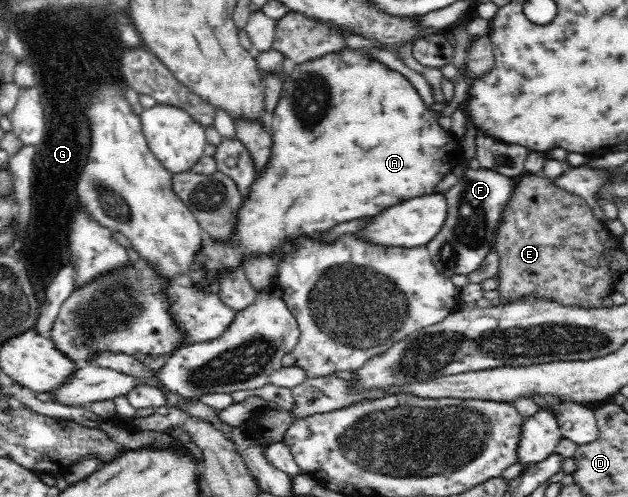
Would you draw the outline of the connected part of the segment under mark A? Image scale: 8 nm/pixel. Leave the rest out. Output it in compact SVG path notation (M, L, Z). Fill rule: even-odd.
M348 46L342 47L340 51L327 53L322 57L316 57L316 59L297 64L292 73L284 76L282 93L280 93L280 99L278 99L278 105L274 107L273 114L269 116L268 129L273 141L272 157L268 161L268 168L264 168L264 173L254 181L247 198L243 201L240 215L238 215L240 219L238 219L237 228L233 235L233 242L230 244L230 242L218 242L214 239L208 239L202 248L203 263L205 263L205 269L209 271L210 277L208 277L208 283L204 283L200 289L216 290L218 287L216 286L217 275L220 273L220 269L239 267L240 263L242 263L242 257L248 257L248 255L250 257L252 255L269 255L276 247L280 247L282 243L292 241L292 239L296 239L300 235L314 235L314 233L327 232L340 223L347 223L354 219L374 218L376 215L396 207L403 201L434 194L436 187L444 181L444 177L464 162L460 143L456 141L456 137L452 137L450 131L444 131L444 128L440 127L438 120L426 108L420 94L418 94L418 91L412 86L408 78L397 70L388 68L385 64L372 59L363 53L362 50Z

